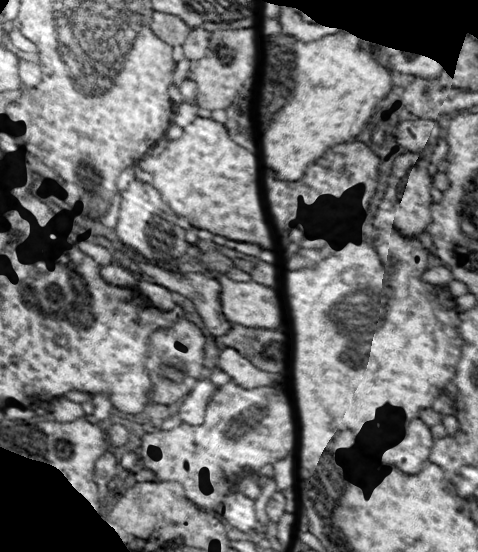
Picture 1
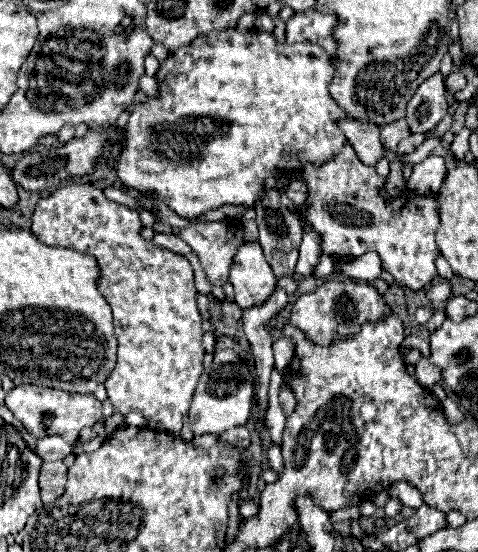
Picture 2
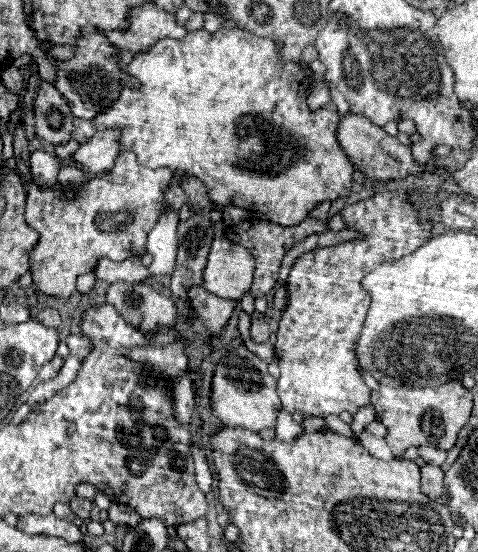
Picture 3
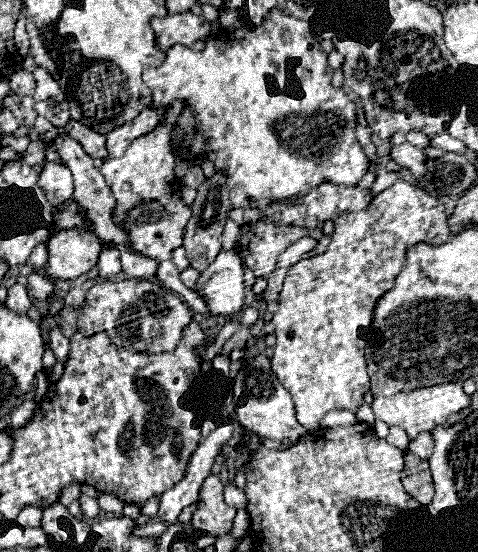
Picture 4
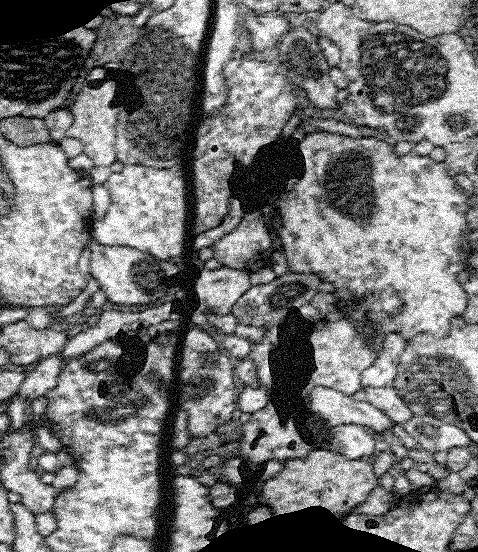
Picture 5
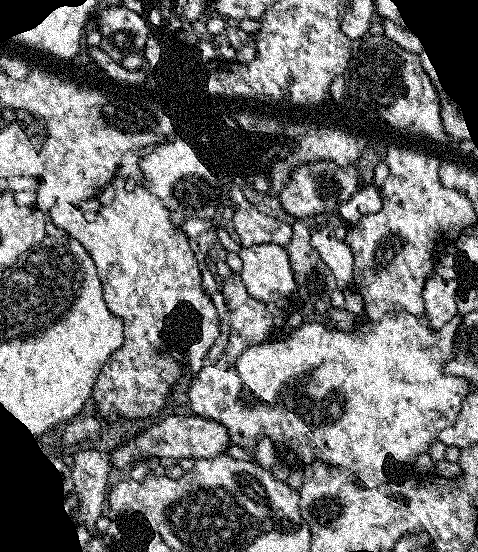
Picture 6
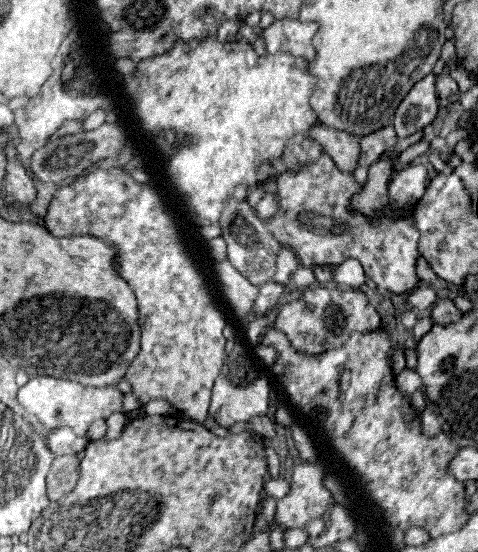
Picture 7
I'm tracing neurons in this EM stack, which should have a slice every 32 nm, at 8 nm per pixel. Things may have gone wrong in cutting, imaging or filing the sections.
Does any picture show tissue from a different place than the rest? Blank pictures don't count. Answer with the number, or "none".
none

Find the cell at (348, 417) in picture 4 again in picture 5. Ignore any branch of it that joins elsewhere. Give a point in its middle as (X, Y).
(99, 196)

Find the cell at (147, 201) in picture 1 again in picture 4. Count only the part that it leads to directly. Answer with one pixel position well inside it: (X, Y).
(262, 408)

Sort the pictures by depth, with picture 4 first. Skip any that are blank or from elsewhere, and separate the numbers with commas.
4, 5, 7, 2, 1, 6, 3

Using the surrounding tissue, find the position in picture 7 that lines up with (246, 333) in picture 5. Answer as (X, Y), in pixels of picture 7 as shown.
(282, 269)

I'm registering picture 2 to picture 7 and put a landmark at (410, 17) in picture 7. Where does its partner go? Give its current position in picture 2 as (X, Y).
(418, 13)

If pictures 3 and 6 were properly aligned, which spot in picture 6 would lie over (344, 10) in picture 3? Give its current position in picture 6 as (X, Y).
(294, 534)

